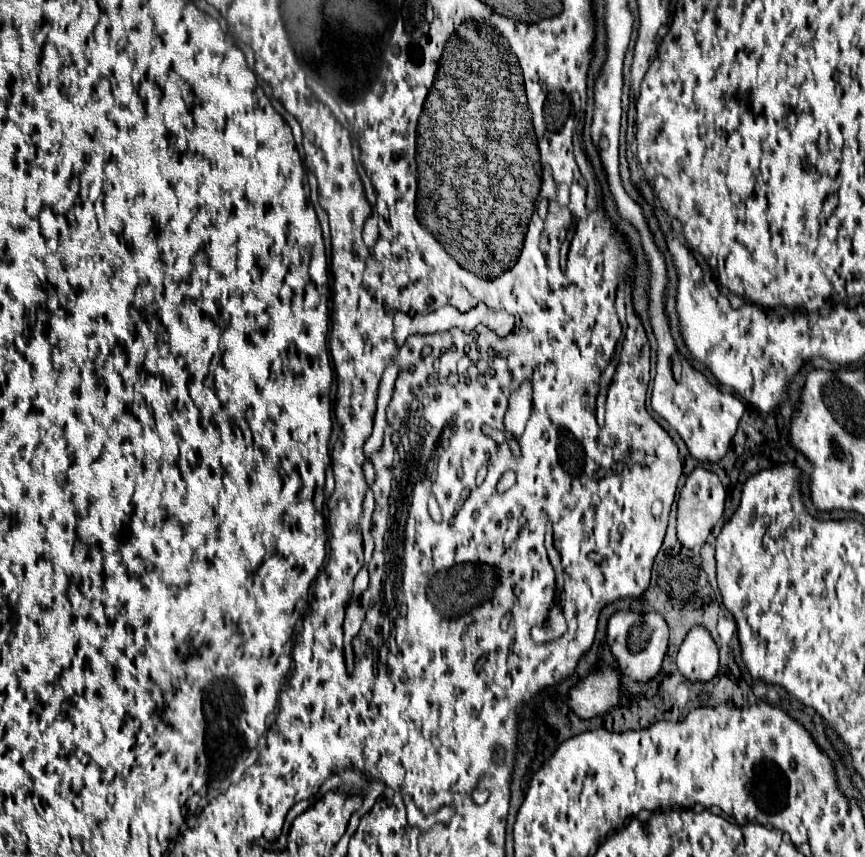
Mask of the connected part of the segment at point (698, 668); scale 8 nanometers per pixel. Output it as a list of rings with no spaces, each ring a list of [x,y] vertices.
[[[694,626],[688,632],[678,652],[678,670],[690,682],[710,682],[716,678],[720,670],[718,646],[706,628]]]

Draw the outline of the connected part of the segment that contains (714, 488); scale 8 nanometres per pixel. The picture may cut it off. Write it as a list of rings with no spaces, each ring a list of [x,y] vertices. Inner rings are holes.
[[[696,468],[688,476],[688,480],[680,492],[680,498],[678,498],[678,526],[676,526],[676,530],[678,530],[680,544],[688,550],[700,550],[706,544],[714,524],[724,516],[724,504],[726,504],[726,490],[724,490],[720,478],[714,472]]]

